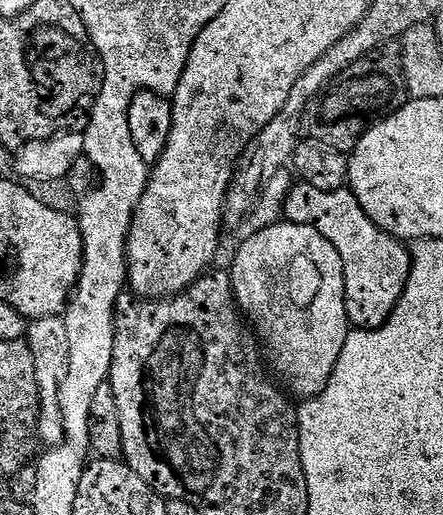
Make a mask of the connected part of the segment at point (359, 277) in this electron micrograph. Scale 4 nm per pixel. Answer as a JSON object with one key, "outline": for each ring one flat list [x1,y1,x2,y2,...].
{"outline":[[305,183,297,184,286,197,285,220,320,231,320,235,340,251,344,263,346,318,354,329,379,329,394,314,410,278,412,257,407,246,376,227,349,188,330,192]]}

